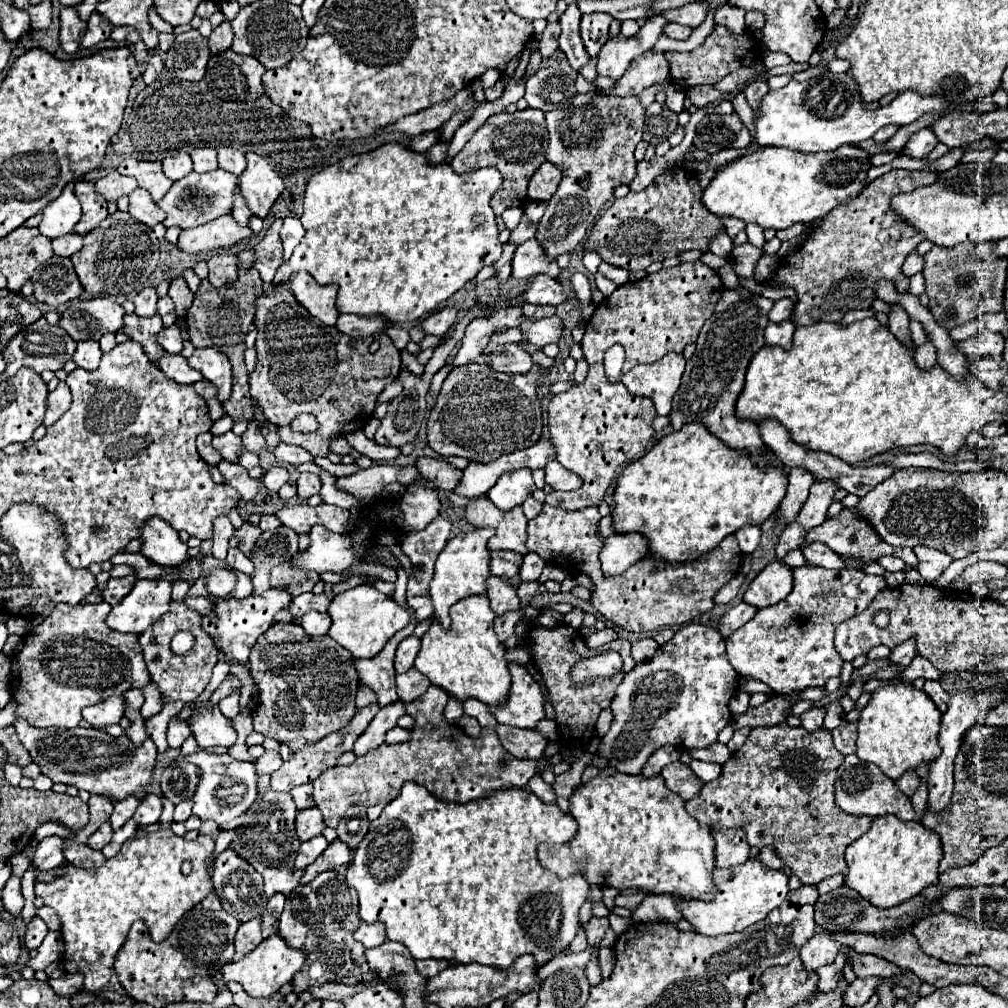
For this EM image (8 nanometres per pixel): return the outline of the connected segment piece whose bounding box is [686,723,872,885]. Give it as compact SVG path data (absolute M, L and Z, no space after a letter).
M786 723L776 727L756 727L750 731L744 747L732 753L730 759L722 765L720 777L706 783L692 801L686 801L686 811L712 833L724 833L728 829L744 831L750 847L774 849L774 853L784 861L786 867L792 869L792 873L804 885L818 885L826 877L846 873L846 847L862 833L866 833L872 825L870 817L856 817L844 813L834 803L836 769L842 763L842 759L842 753L834 749L832 735L826 729L808 733L802 727L788 727Z

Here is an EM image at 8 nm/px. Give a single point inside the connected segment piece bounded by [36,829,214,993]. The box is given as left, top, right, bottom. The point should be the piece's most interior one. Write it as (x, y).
(97, 907)

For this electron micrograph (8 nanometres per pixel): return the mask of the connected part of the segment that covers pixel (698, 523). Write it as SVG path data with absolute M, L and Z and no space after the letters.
M688 423L682 429L662 437L644 457L630 463L616 485L614 499L616 509L612 511L616 533L642 533L648 537L650 555L662 561L694 561L702 553L714 549L726 535L736 533L742 525L762 525L784 499L788 485L788 471L776 461L776 455L764 451L768 463L766 469L754 465L752 455L726 447L716 435L712 435L700 423Z

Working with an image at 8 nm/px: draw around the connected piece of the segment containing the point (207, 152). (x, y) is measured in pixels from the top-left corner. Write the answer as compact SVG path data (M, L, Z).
M214 147L192 149L190 155L192 155L192 161L194 161L194 171L206 173L206 171L218 169L218 163L216 163L216 149L214 149Z

